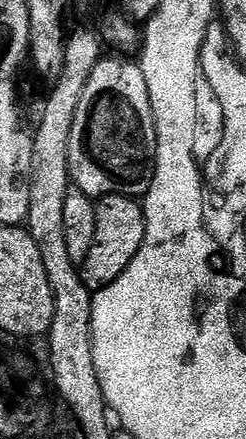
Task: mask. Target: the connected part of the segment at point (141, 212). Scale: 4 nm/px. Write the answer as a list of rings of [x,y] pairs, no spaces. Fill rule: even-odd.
[[[103,195],[96,200],[95,241],[91,241],[91,253],[79,265],[81,280],[90,293],[111,285],[135,261],[135,253],[143,245],[145,236],[145,209],[131,195]]]

